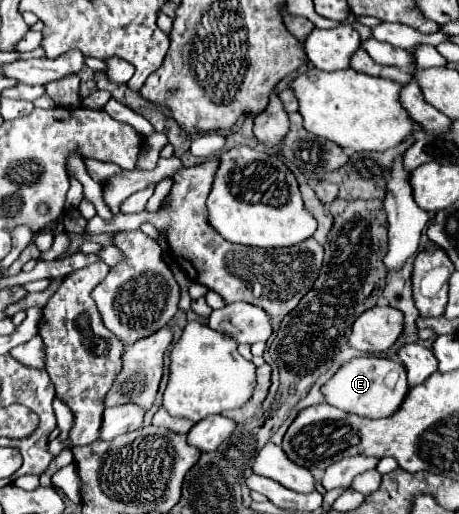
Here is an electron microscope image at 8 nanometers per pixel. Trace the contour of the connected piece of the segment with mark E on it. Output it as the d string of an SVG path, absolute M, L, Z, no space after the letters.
M355 357L339 367L339 371L321 387L325 403L345 411L355 413L369 419L381 419L393 415L399 405L403 403L405 395L409 391L405 369L401 363L385 359L385 357Z

